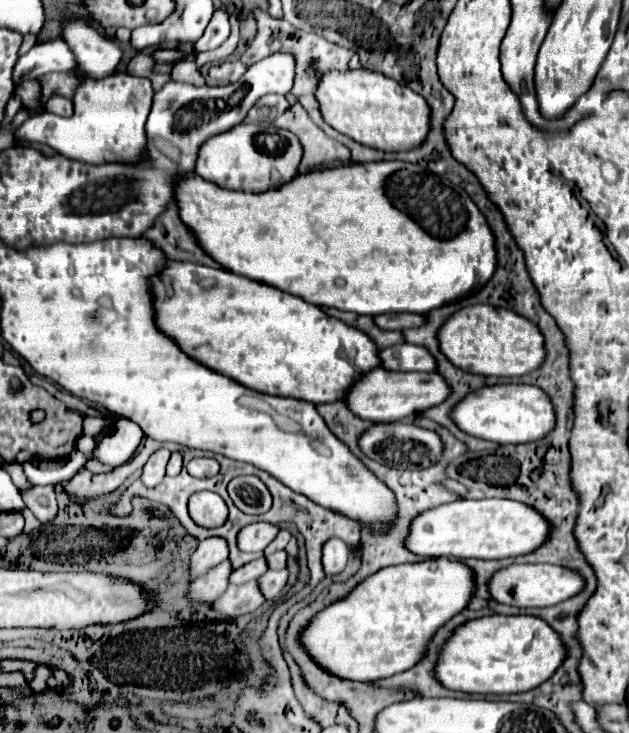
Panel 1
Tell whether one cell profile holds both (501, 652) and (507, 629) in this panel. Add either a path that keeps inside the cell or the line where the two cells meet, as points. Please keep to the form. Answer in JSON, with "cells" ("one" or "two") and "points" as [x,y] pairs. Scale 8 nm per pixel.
{"cells":"one","points":[[502,641]]}

